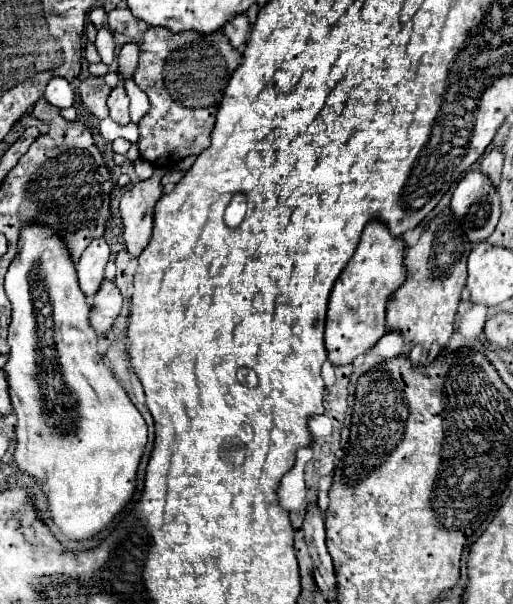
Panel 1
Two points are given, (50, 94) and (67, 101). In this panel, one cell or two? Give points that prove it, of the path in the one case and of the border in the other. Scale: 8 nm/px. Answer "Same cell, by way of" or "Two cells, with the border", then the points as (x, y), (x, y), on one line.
Same cell, by way of (58, 95)

